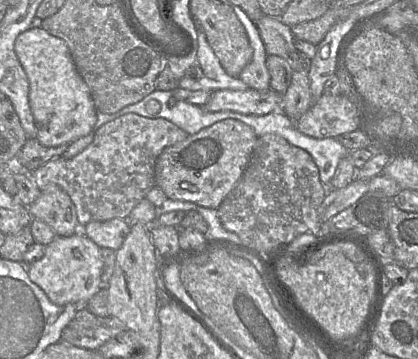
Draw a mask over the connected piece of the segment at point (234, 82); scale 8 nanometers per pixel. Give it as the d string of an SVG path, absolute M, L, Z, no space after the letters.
M197 25L197 65L202 71L200 78L185 75L179 80L179 87L190 91L215 92L217 90L248 89L247 85L239 78L226 73L218 58L209 46L202 28Z

